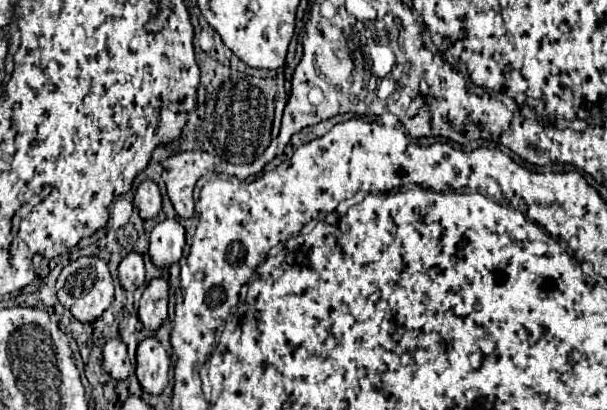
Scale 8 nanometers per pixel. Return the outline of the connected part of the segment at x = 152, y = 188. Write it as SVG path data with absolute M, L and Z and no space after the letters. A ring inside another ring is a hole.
M150 180L142 182L134 194L134 204L140 210L142 220L150 220L158 216L158 212L162 210L162 196L160 196L158 186Z

